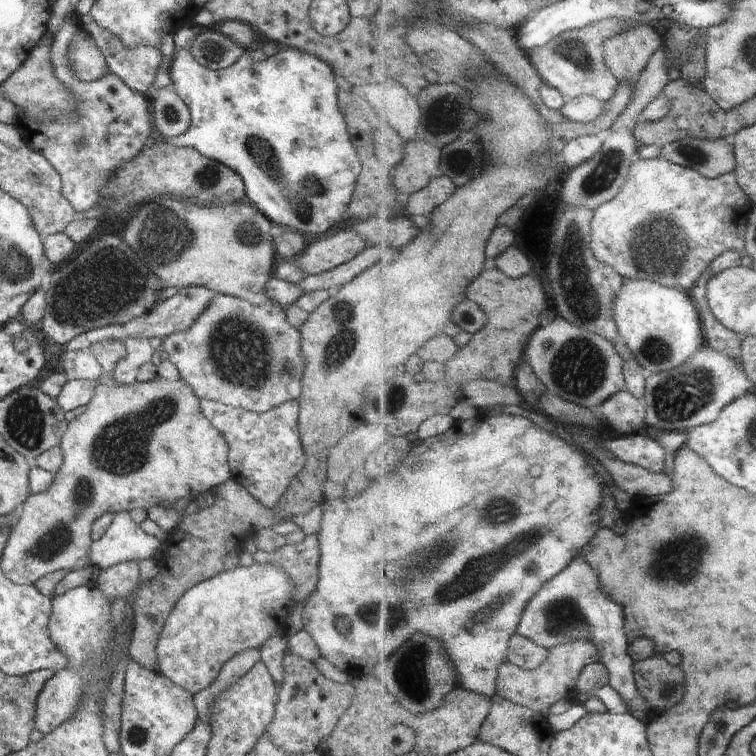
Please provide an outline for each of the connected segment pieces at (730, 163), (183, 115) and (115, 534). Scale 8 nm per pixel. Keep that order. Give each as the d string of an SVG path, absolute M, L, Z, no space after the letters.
M690 135L688 138L677 139L676 142L668 143L662 149L662 158L685 167L692 167L699 170L708 178L718 178L737 170L736 149L731 140L723 138L701 139L700 137Z
M162 87L155 90L151 101L151 118L156 128L160 131L161 139L167 139L181 135L191 125L191 114L189 108L182 99L174 92Z
M130 513L114 514L112 524L106 529L100 540L89 548L90 562L100 569L107 569L126 561L138 561L154 558L162 541L140 529L132 521Z

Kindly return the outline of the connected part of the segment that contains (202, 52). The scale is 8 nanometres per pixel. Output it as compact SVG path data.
M208 29L196 37L191 53L197 63L211 71L217 71L238 62L247 50L220 31Z

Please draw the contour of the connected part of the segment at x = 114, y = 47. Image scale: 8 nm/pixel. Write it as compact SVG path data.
M116 37L112 38L109 47L108 50L101 52L109 71L137 93L144 95L150 91L161 67L160 50L150 46L129 49Z

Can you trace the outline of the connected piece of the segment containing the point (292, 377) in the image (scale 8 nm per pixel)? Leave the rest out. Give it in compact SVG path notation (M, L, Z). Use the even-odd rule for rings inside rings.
M216 293L214 298L205 306L205 309L199 314L199 317L185 331L176 331L168 336L161 337L161 348L168 352L168 360L176 366L179 376L184 379L194 391L194 394L202 400L216 401L219 403L230 404L236 408L252 411L253 413L263 413L270 409L276 408L283 402L296 399L301 395L301 380L304 374L306 357L301 349L301 332L294 328L286 318L285 308L274 301L268 301L260 306L254 306L252 303L246 302L241 298L231 297L227 294Z

